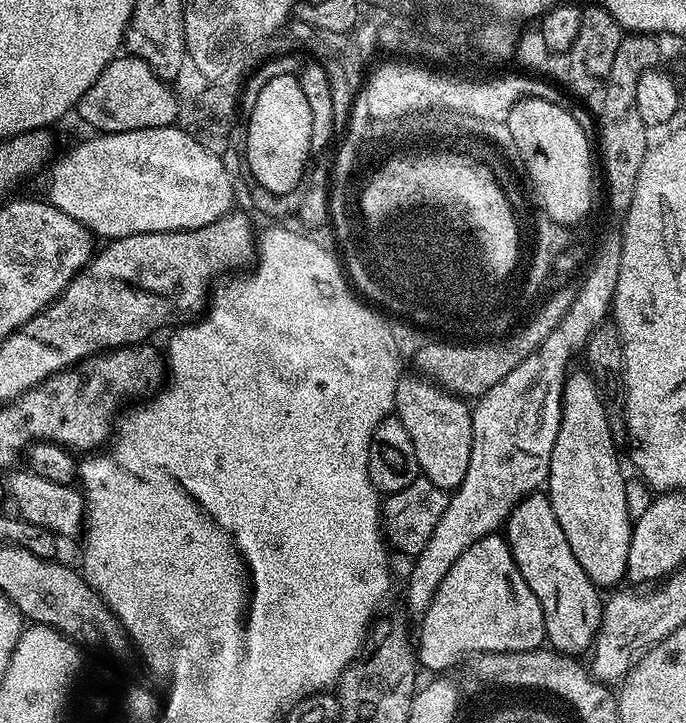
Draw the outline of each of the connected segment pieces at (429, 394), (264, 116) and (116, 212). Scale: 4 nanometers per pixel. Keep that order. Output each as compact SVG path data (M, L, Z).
M401 375L396 383L394 414L402 426L406 426L410 442L414 442L414 454L418 454L422 475L434 482L434 486L455 490L466 477L467 466L470 465L473 409L464 405L467 403L461 397L445 392L419 375L411 375Z
M295 75L269 76L253 100L256 101L248 116L248 137L244 140L248 168L263 191L274 196L295 192L305 179L311 153L311 108L304 88Z
M173 126L99 135L93 140L82 141L51 165L46 196L47 203L82 222L97 237L115 238L143 232L192 232L218 222L233 211L232 180L224 169L224 160L204 149L191 131L183 132L180 126Z

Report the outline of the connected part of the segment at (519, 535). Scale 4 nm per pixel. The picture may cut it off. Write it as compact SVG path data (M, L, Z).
M533 494L517 502L516 507L509 513L506 521L506 539L508 548L512 551L514 562L534 598L538 598L538 606L542 606L544 615L544 634L547 643L557 653L573 658L579 657L579 652L587 653L596 641L596 635L602 622L604 604L601 589L588 577L586 570L574 558L574 550L570 550L570 542L566 542L566 534L562 534L562 526L558 526L558 518L554 518L554 510L550 506L547 495Z

